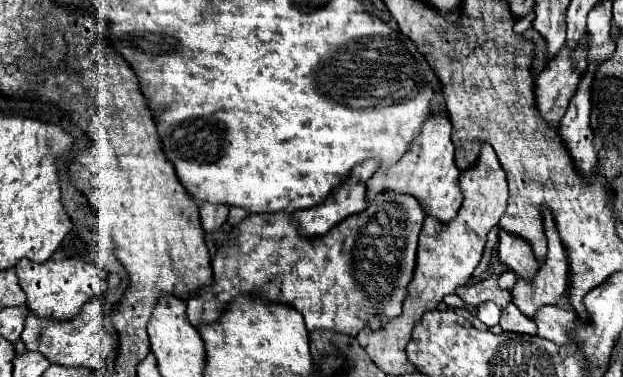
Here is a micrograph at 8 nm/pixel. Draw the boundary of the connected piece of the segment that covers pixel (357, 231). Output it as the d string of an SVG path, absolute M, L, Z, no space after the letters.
M397 192L377 194L369 208L345 218L337 224L337 228L331 228L331 232L319 238L301 236L297 232L297 224L293 224L293 214L249 214L243 222L239 222L239 226L235 226L235 234L231 238L235 242L227 242L213 256L213 282L209 286L201 286L201 290L187 300L189 322L193 326L211 324L237 294L261 294L267 300L283 302L299 310L305 318L307 330L321 328L347 336L357 336L367 324L371 330L377 330L389 318L401 314L401 304L407 298L407 284L415 270L417 238L425 216L427 214L415 196Z

